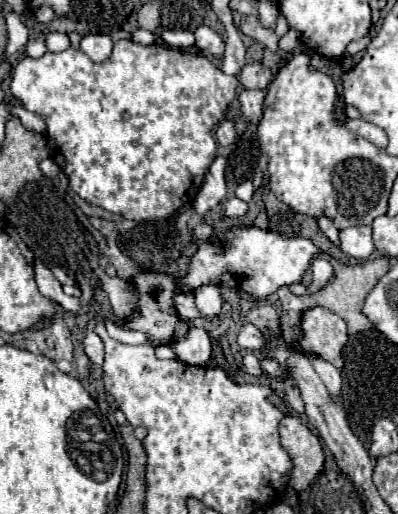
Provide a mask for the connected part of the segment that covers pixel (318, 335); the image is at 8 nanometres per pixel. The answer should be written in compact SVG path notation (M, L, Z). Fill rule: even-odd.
M314 307L302 315L302 339L296 347L302 353L316 353L330 361L334 367L342 367L342 349L348 341L346 323L332 311Z

